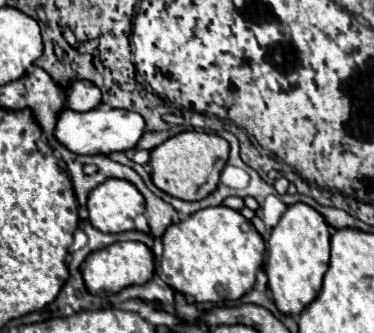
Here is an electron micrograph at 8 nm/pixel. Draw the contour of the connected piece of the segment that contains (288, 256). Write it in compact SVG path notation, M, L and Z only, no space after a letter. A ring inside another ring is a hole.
M306 203L290 205L278 225L272 229L264 265L264 271L268 275L268 291L280 313L298 315L316 299L322 289L322 277L328 269L328 261L330 233L324 217Z

